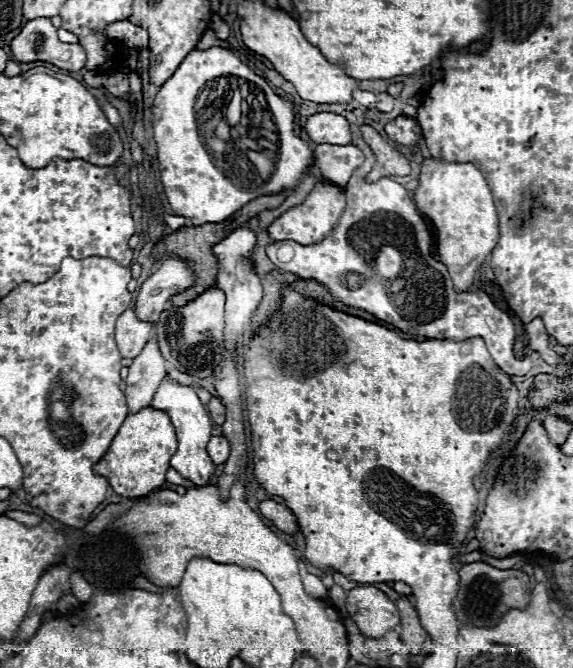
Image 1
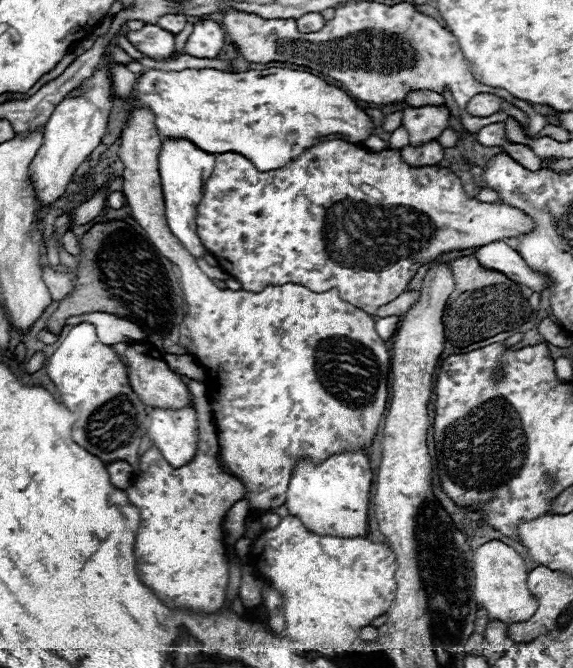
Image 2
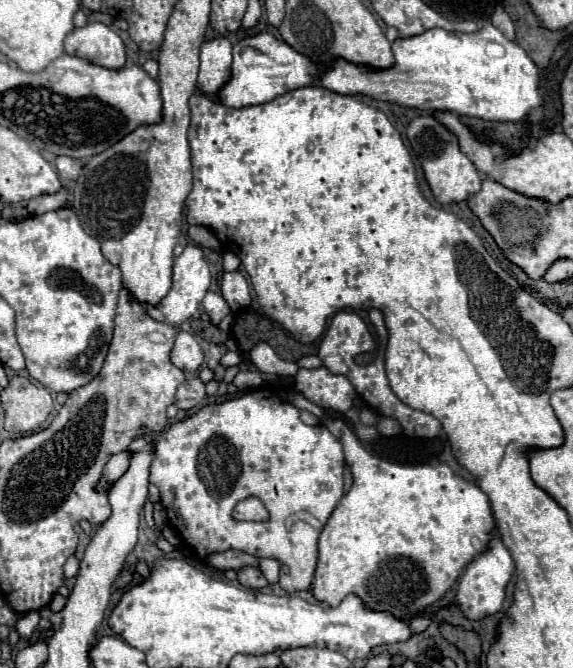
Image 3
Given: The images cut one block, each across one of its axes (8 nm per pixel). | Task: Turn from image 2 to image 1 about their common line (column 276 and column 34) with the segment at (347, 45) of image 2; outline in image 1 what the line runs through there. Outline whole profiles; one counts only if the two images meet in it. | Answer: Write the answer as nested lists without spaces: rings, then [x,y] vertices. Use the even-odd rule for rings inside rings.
[[[34,18],[26,22],[10,48],[18,62],[42,60],[68,72],[78,72],[86,66],[86,52],[82,46],[60,42],[50,18]]]

